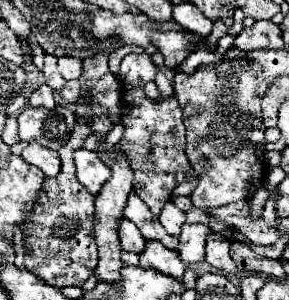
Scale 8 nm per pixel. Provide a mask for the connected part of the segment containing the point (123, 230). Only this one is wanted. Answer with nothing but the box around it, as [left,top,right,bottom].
[119,218,145,252]

